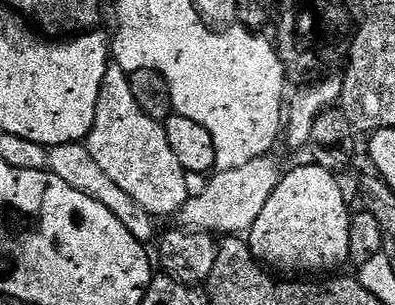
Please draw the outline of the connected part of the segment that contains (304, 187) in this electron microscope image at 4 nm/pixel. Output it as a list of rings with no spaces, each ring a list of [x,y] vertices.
[[[307,164],[281,176],[274,195],[262,207],[262,215],[254,219],[246,234],[248,247],[261,265],[272,271],[285,269],[288,275],[324,275],[350,261],[352,218],[344,189],[336,178],[339,176],[321,165]]]

